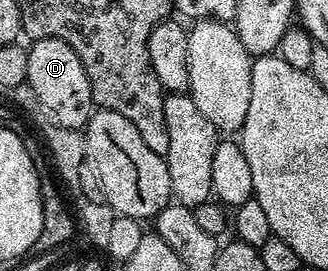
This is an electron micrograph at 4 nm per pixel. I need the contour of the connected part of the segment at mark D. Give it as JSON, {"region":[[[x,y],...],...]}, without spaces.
{"region":[[[37,39],[27,48],[28,53],[28,64],[26,65],[26,73],[28,74],[26,80],[27,90],[32,90],[32,95],[37,99],[38,102],[41,103],[42,106],[45,107],[46,110],[49,111],[50,114],[53,115],[55,126],[57,127],[65,127],[66,129],[74,129],[75,131],[79,131],[88,125],[88,118],[92,116],[92,112],[94,110],[94,104],[92,102],[92,94],[90,93],[90,81],[86,77],[86,69],[82,69],[82,61],[78,61],[78,53],[74,53],[74,49],[70,49],[70,45],[66,45],[66,41],[62,41],[61,39]]]}

